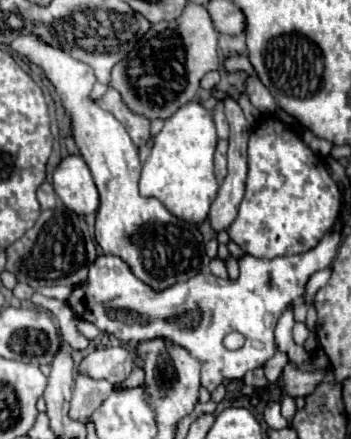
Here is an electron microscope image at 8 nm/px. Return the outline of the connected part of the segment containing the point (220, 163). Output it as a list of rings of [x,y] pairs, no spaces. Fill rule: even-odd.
[[[218,140],[216,154],[214,154],[214,174],[216,174],[218,182],[222,182],[226,176],[226,150],[228,150],[228,142]]]

